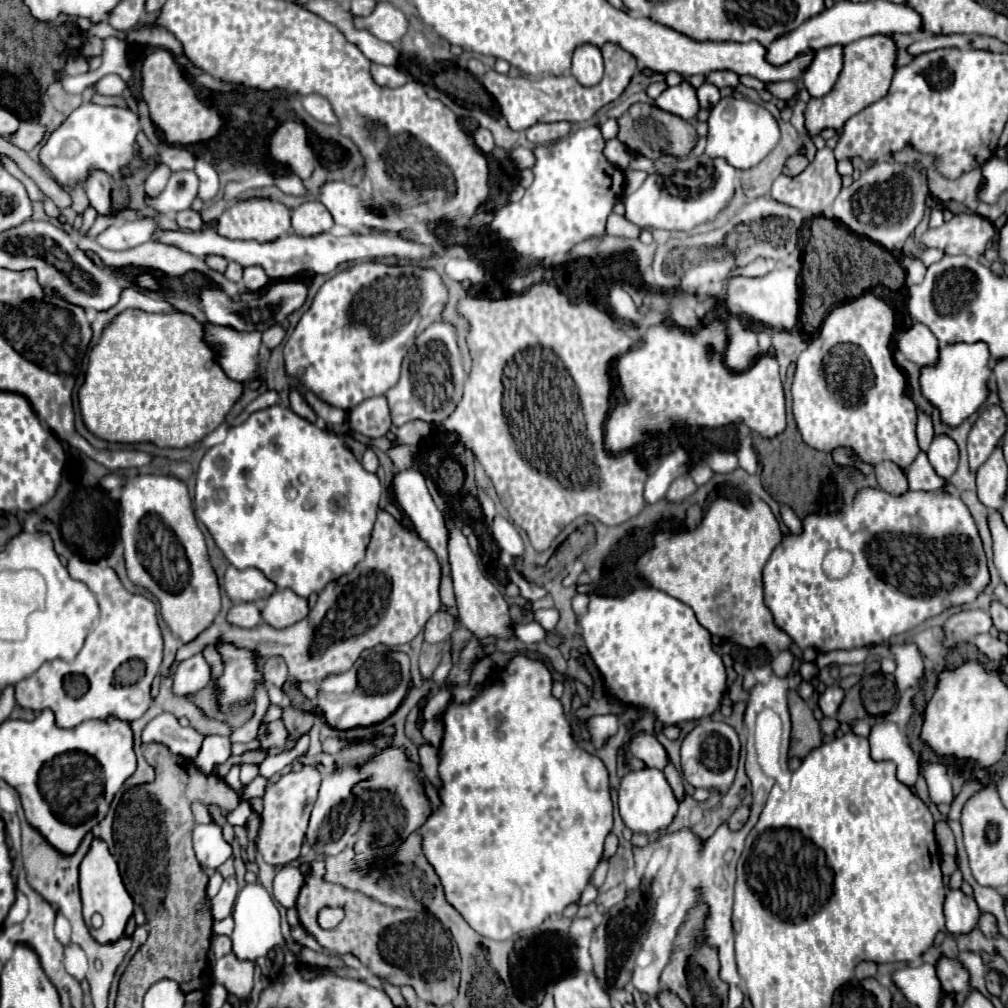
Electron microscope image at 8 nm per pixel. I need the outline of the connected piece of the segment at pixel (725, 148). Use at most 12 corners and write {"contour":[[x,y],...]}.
{"contour":[[728,96],[710,112],[706,154],[756,166],[780,130],[764,106]]}

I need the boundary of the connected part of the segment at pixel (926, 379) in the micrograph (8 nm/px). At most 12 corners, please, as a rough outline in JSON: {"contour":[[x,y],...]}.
{"contour":[[984,342],[940,348],[922,368],[924,396],[962,424],[986,400]]}

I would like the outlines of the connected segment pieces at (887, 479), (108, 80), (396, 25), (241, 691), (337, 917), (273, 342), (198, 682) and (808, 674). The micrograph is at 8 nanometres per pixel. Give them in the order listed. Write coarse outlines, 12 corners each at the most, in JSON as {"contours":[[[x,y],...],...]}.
{"contours":[[[892,462],[876,464],[876,480],[888,494],[908,492],[904,472]],[[116,74],[102,76],[94,84],[96,94],[120,96],[126,82]],[[388,2],[370,16],[352,16],[354,28],[392,44],[408,30],[404,12]],[[218,646],[224,658],[220,706],[254,696],[264,658],[250,650]],[[342,908],[322,910],[320,926],[336,928],[344,918]],[[278,324],[262,332],[262,344],[270,350],[282,342]],[[202,654],[182,660],[174,670],[172,692],[186,696],[210,682]],[[800,658],[798,672],[810,682],[818,674],[816,660]]]}

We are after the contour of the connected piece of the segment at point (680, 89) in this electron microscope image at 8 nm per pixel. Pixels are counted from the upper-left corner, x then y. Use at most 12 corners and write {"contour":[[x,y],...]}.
{"contour":[[688,80],[656,98],[660,110],[684,120],[700,110],[696,88]]}

